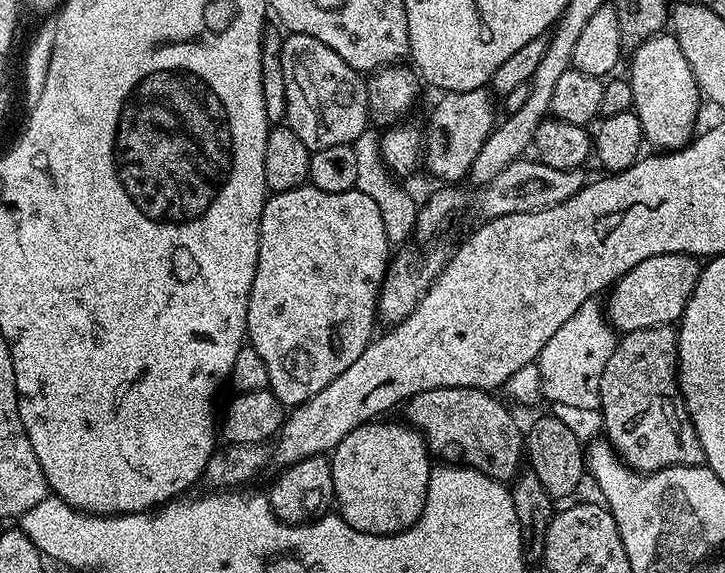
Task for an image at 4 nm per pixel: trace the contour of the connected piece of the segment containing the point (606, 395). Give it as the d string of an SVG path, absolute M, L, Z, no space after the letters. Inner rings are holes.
M663 324L657 328L623 333L602 373L598 415L604 419L604 432L609 444L633 472L647 474L674 466L704 464L702 442L694 430L694 422L684 405L678 379L678 335L675 327Z

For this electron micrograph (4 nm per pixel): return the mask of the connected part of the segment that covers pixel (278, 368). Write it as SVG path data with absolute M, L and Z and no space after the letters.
M311 186L286 190L285 192L273 192L264 201L262 218L260 219L260 245L258 246L258 266L254 270L254 282L250 290L248 299L248 331L246 333L247 343L262 357L262 362L266 362L266 371L270 373L268 388L280 399L285 406L295 406L304 404L322 386L334 382L346 366L352 365L358 354L366 350L366 346L373 339L374 331L372 327L378 324L378 313L376 310L376 299L380 297L380 287L384 281L384 276L388 272L390 263L390 243L387 240L385 227L382 224L377 203L373 198L368 197L360 191L347 192L327 192L318 190Z

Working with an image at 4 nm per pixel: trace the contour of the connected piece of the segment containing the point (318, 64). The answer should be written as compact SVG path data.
M297 32L285 35L280 65L286 82L286 124L308 149L352 144L369 127L368 85L330 46Z

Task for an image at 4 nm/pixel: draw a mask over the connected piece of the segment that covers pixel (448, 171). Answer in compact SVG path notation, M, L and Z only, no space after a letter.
M487 87L466 90L465 92L445 92L439 97L441 100L432 108L432 113L428 116L428 129L425 127L422 132L422 164L428 167L428 172L432 176L437 176L440 182L460 182L464 176L471 173L474 166L474 158L482 150L486 138L492 133L494 125L497 123L498 108L492 105L494 96Z

